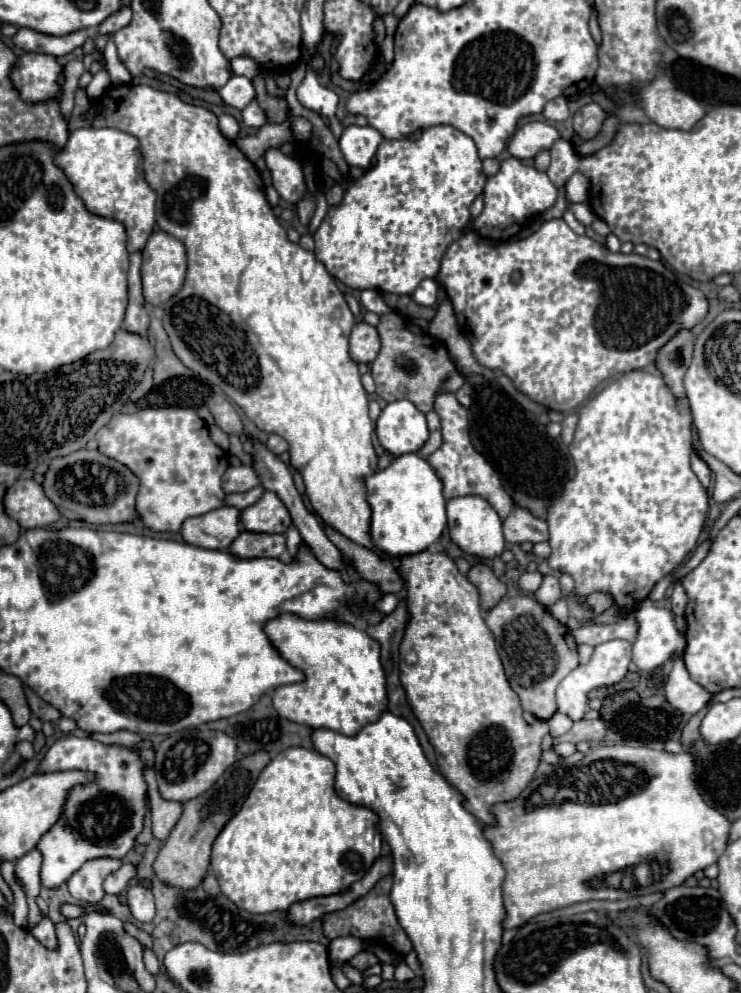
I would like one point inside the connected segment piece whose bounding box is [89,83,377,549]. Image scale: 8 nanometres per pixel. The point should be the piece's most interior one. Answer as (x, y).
(259, 316)

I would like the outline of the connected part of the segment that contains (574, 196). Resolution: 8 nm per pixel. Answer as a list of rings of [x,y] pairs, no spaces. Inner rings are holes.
[[[575,173],[565,185],[565,193],[567,193],[567,203],[569,205],[573,205],[573,203],[587,203],[589,181],[581,173]]]

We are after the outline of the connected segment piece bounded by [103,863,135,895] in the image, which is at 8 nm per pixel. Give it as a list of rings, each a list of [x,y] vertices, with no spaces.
[[[123,863],[115,873],[107,875],[107,879],[103,881],[103,891],[113,893],[113,895],[121,893],[133,875],[135,875],[135,867],[129,863]]]

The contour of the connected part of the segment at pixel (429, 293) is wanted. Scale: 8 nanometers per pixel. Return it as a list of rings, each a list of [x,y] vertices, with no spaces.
[[[423,279],[419,283],[419,287],[415,289],[413,293],[413,299],[419,303],[419,305],[435,305],[437,301],[437,283],[435,279]]]

